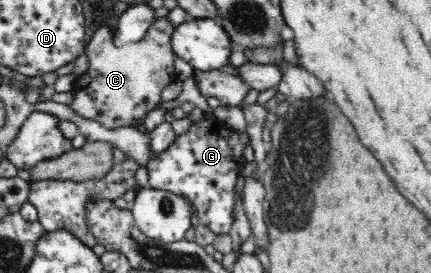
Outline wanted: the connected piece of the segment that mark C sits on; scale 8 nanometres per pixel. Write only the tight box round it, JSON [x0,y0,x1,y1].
[65,18,176,130]

